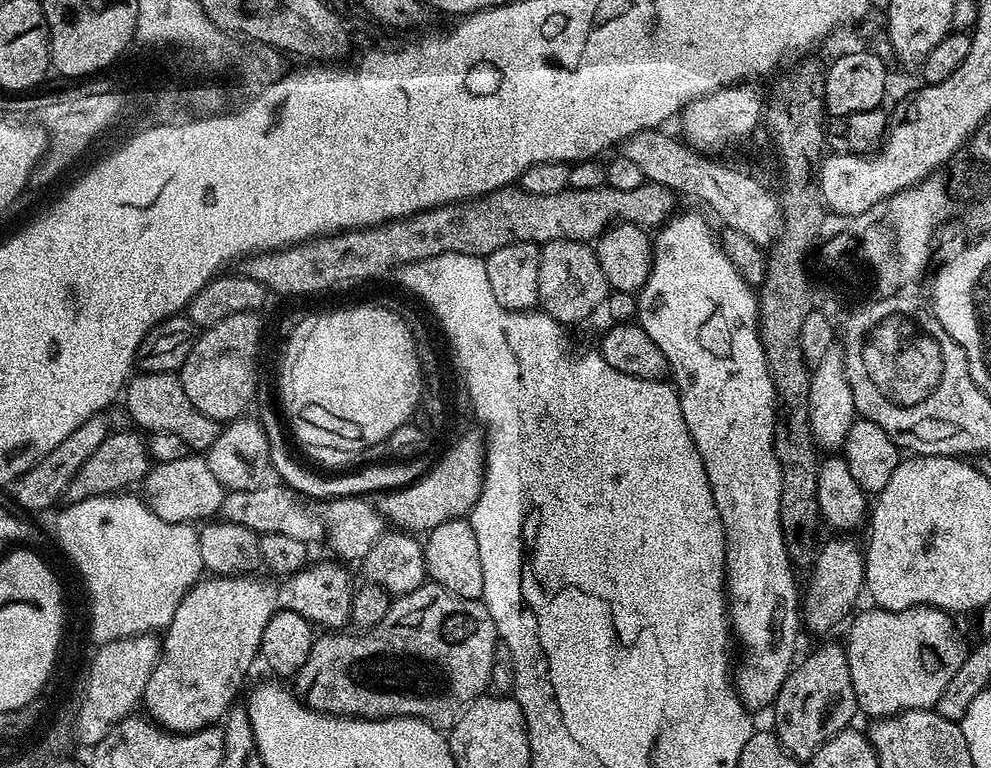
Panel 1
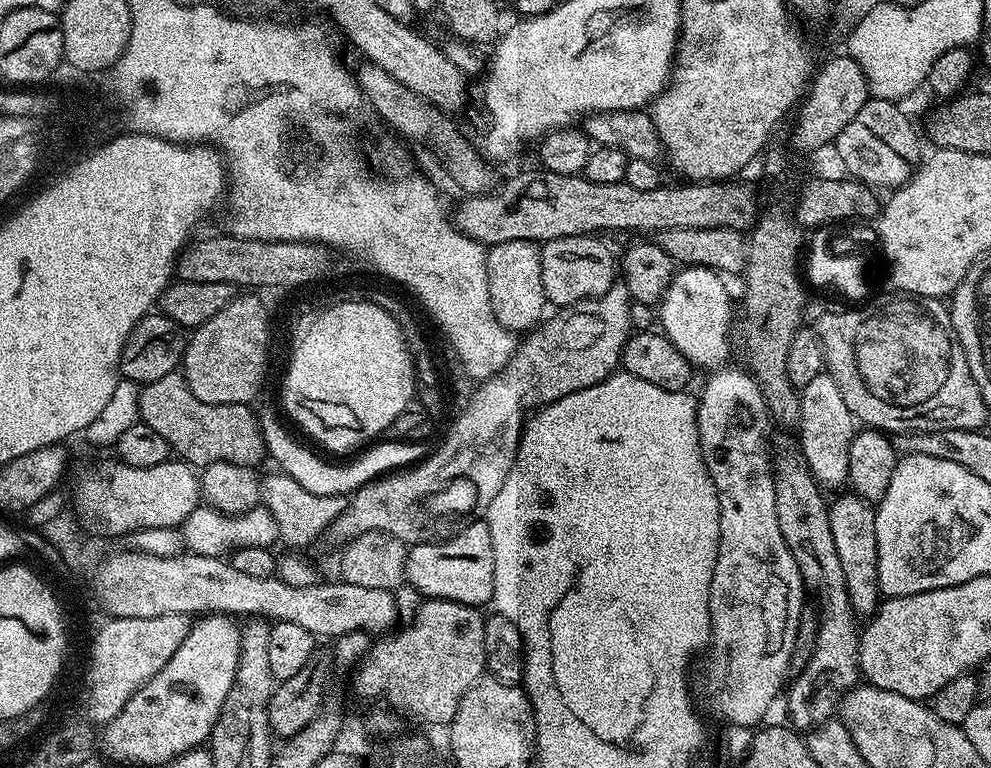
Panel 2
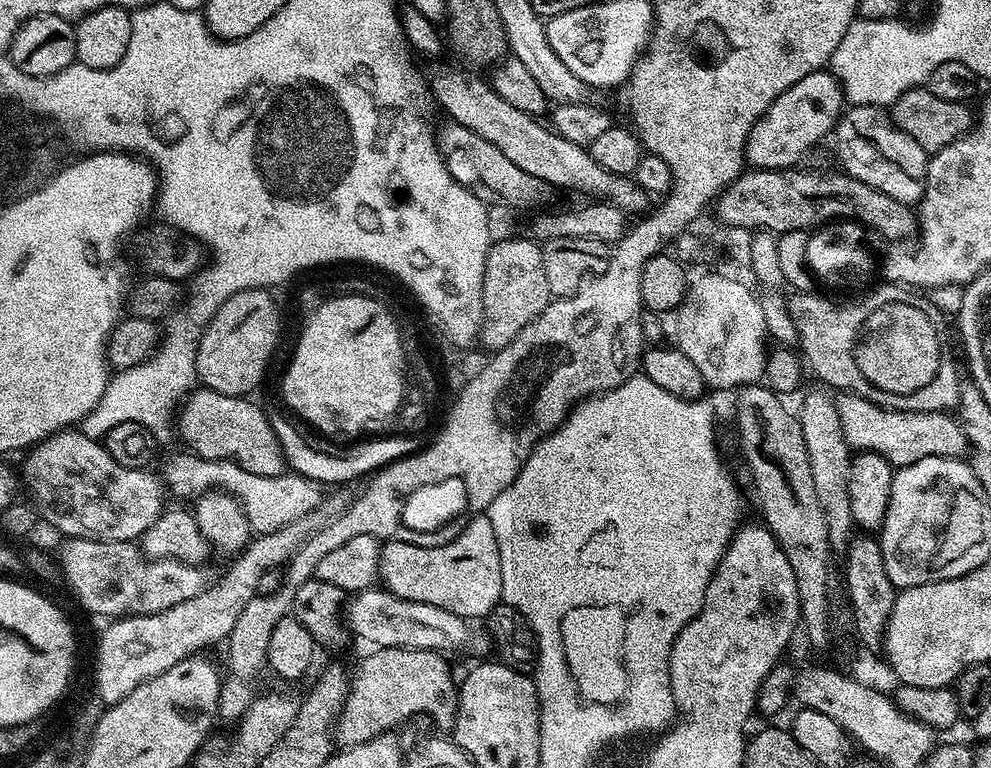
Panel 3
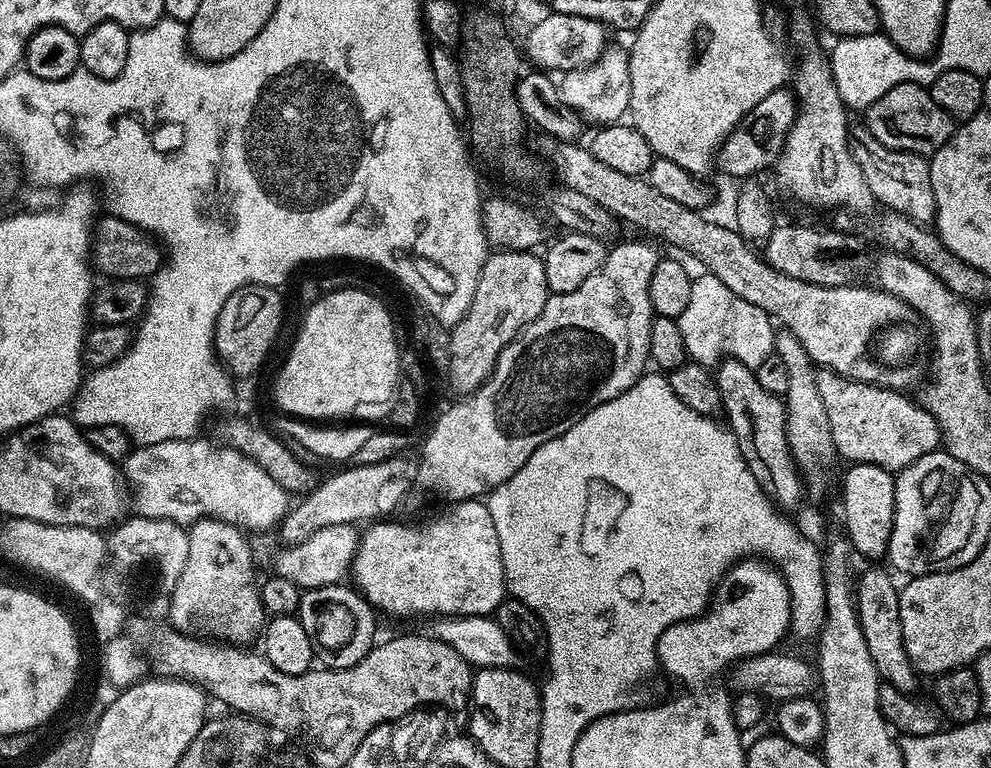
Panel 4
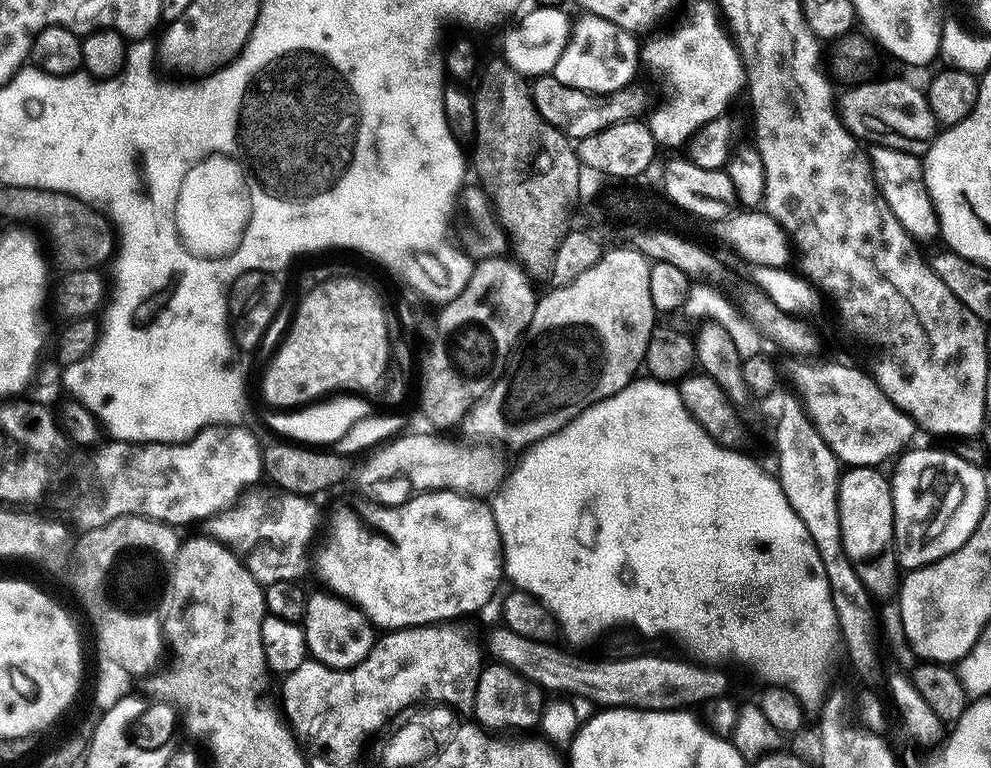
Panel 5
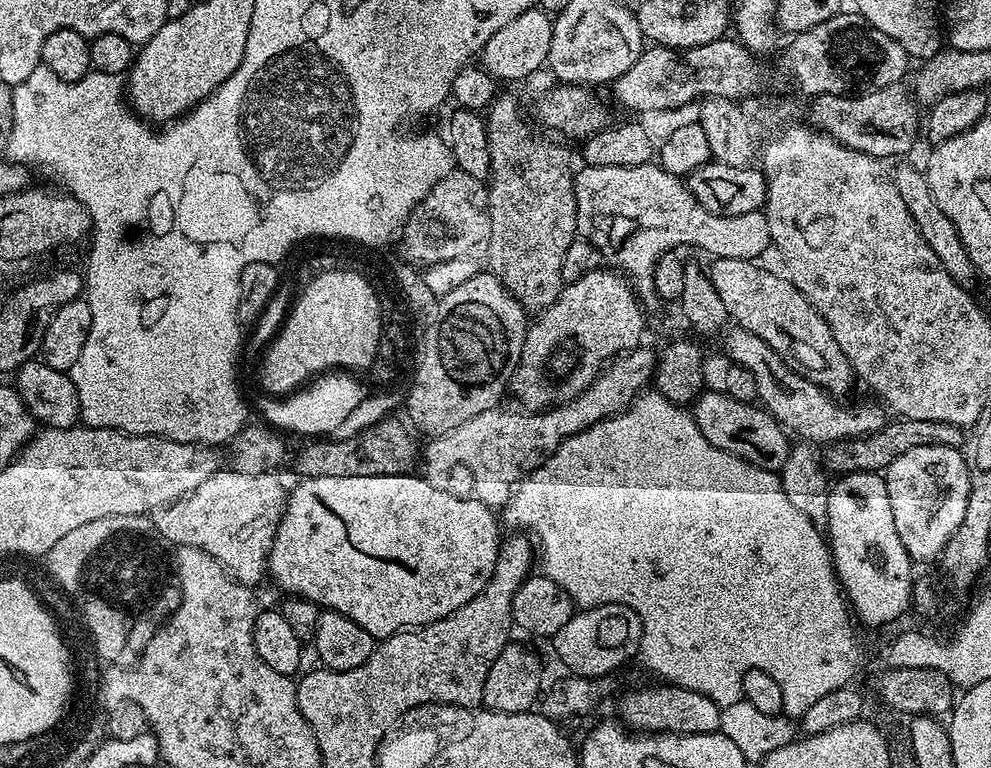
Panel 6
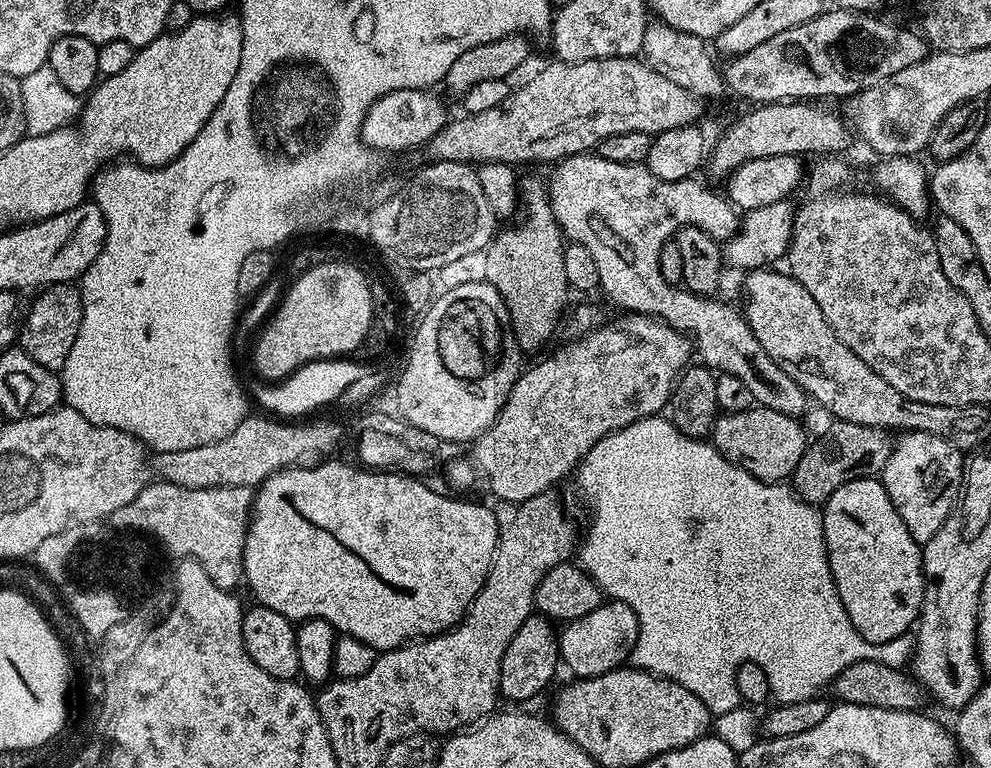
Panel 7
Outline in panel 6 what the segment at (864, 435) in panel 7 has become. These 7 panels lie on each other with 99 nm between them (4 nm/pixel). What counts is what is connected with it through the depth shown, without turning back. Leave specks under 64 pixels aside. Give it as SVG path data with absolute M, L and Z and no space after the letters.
M896 418L885 423L883 428L868 436L858 436L854 440L838 440L827 445L822 460L829 473L847 474L849 472L883 473L906 450L914 450L918 446L946 446L947 448L963 449L965 429L950 422L930 422L929 420L906 420Z

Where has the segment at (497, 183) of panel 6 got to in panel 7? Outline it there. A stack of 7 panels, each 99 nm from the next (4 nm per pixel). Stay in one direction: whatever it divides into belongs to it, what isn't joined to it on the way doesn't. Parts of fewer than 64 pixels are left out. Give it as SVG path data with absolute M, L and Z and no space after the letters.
M532 176L523 177L520 194L522 215L513 228L501 227L484 249L482 259L486 262L486 270L482 276L494 286L494 290L498 290L510 314L510 326L520 351L528 354L551 342L560 324L564 303L570 297L570 289L566 282L566 269L562 267L566 240L548 202L545 181L535 180Z

